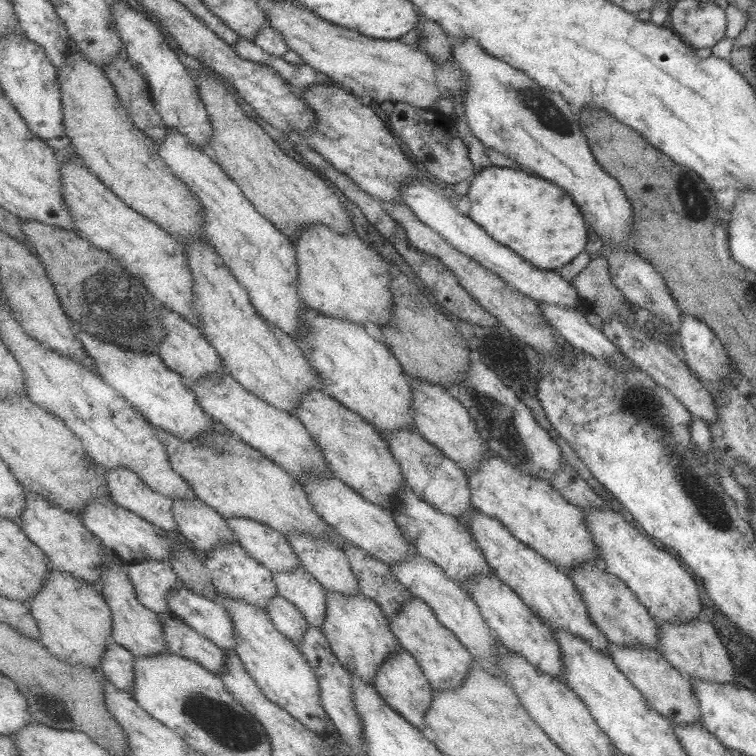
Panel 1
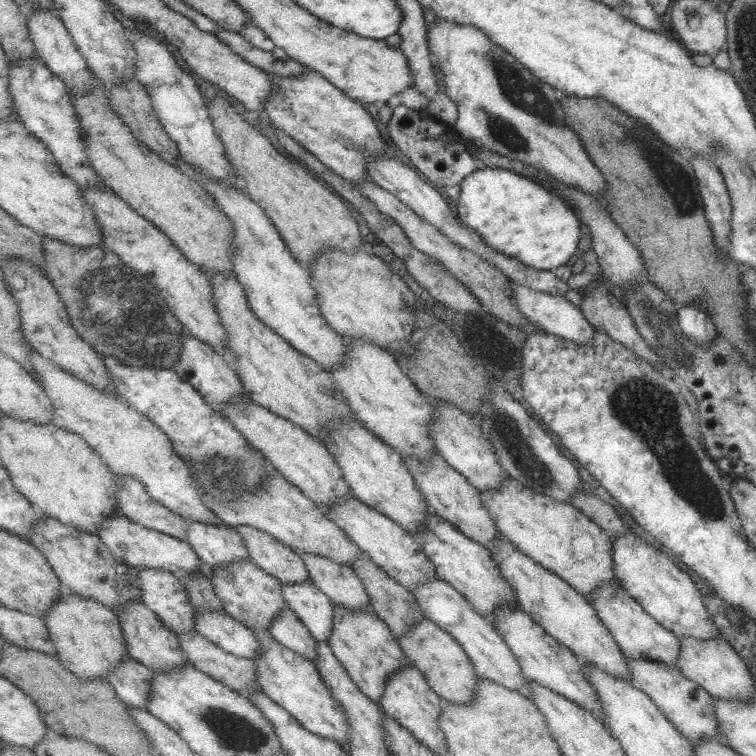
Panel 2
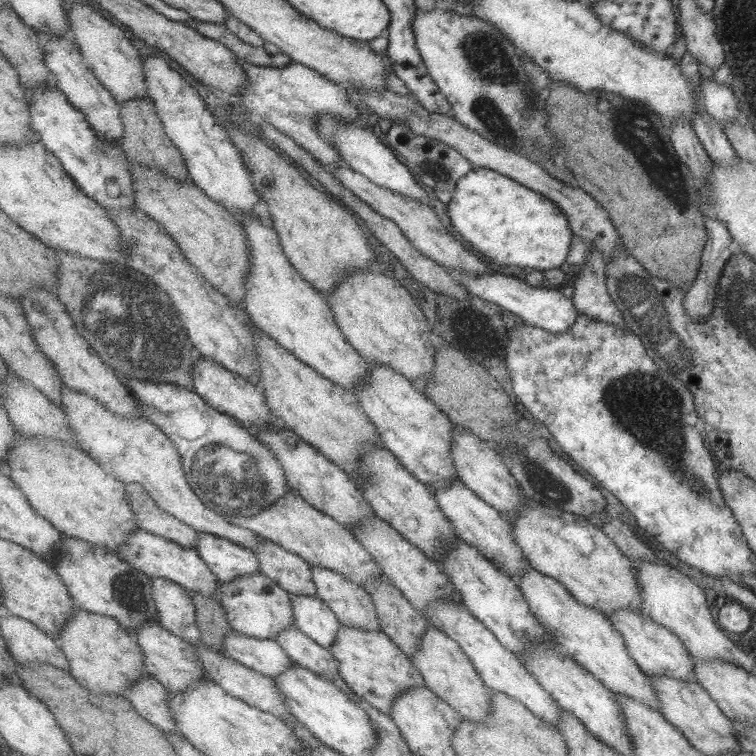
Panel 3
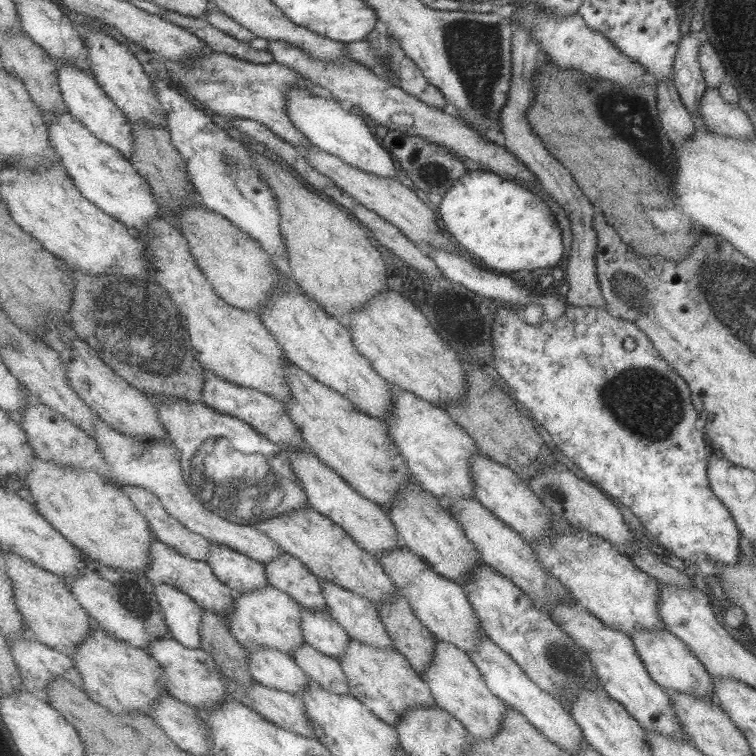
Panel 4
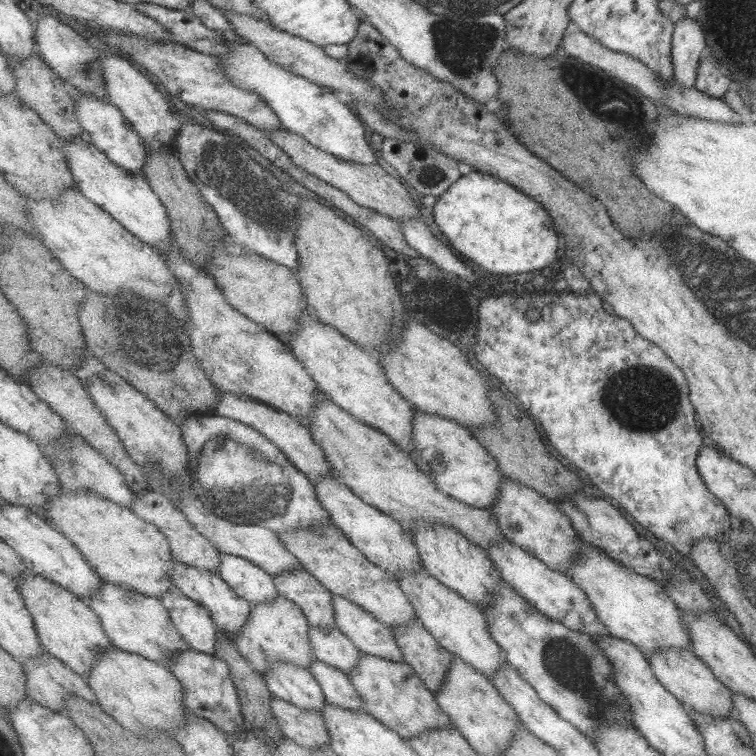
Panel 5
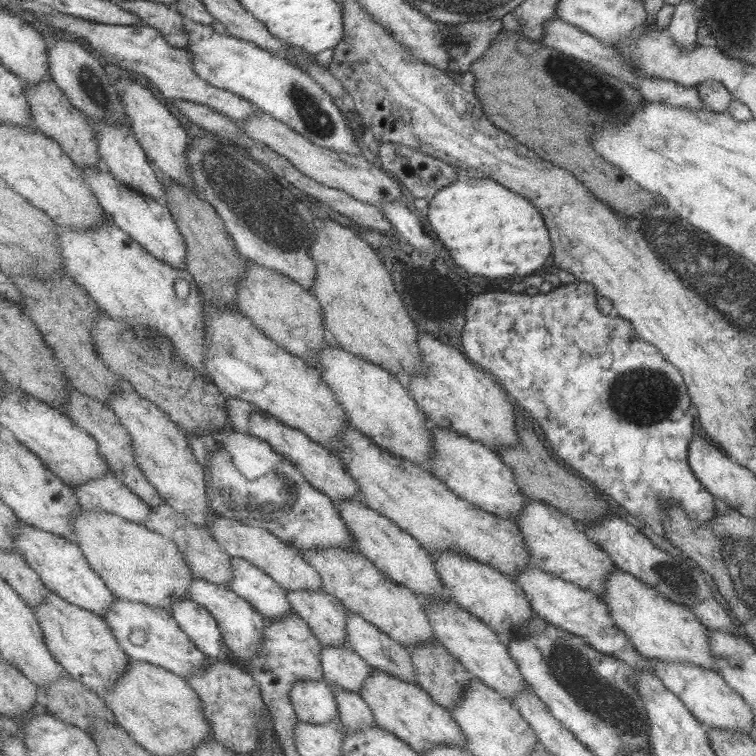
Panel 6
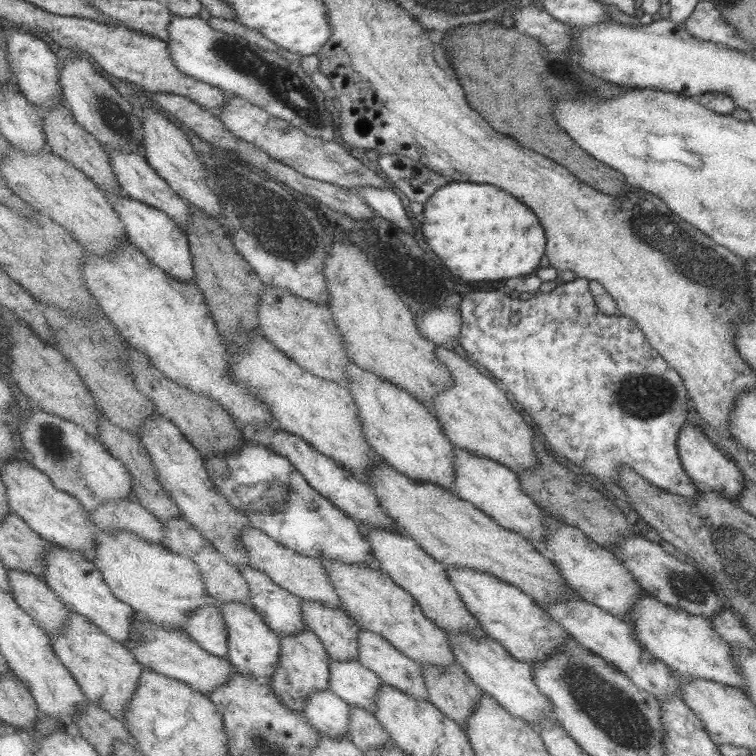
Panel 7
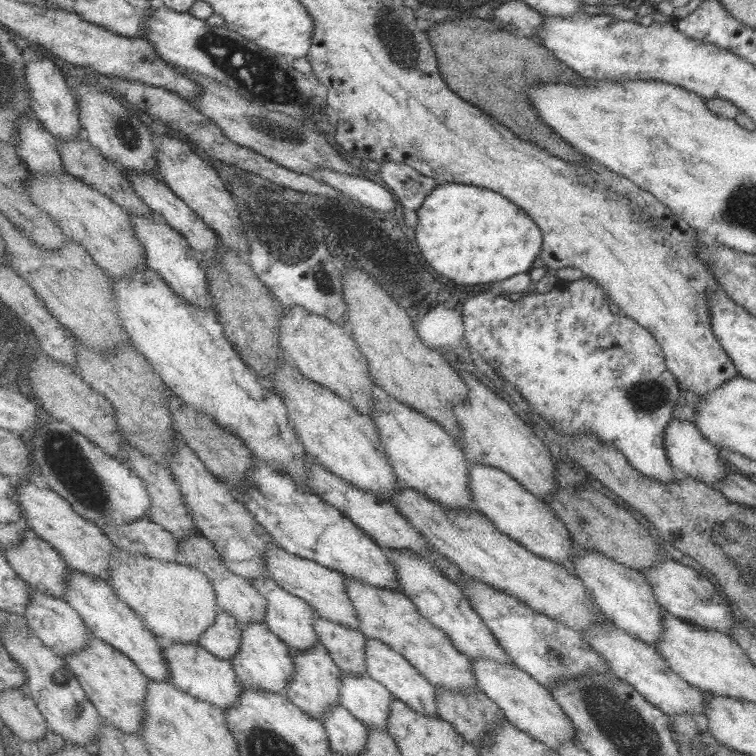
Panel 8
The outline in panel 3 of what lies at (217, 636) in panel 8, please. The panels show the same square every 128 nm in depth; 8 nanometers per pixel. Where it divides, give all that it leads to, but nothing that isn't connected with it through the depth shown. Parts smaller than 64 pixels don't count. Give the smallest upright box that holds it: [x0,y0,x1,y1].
[152,577,202,645]

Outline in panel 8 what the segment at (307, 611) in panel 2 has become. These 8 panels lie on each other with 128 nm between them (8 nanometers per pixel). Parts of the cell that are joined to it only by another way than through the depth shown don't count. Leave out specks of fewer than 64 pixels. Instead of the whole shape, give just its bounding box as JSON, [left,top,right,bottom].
[341,673,393,730]

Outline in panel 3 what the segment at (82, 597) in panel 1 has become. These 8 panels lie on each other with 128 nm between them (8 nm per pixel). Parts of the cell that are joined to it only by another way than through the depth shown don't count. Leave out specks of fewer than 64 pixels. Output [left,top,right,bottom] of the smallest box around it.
[59,608,147,698]

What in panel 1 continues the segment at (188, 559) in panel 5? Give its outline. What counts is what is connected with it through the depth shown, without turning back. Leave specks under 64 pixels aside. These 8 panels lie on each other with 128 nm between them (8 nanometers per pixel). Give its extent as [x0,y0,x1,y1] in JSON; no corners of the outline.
[107,468,180,533]

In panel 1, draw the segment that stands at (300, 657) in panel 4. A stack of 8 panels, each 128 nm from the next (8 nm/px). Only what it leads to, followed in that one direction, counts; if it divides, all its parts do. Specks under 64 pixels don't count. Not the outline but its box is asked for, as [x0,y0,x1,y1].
[267,595,309,643]

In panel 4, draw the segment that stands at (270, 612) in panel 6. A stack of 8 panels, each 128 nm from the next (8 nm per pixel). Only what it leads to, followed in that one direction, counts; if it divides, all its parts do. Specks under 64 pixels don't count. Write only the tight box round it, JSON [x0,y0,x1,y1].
[208,543,270,599]

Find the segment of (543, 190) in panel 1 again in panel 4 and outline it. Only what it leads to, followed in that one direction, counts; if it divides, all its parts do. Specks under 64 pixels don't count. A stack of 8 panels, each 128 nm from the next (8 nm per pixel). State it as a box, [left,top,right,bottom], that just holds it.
[436,168,563,272]

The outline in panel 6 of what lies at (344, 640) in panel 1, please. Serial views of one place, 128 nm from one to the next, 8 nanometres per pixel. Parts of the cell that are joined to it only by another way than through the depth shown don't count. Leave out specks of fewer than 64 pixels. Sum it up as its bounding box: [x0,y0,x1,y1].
[361,669,468,754]

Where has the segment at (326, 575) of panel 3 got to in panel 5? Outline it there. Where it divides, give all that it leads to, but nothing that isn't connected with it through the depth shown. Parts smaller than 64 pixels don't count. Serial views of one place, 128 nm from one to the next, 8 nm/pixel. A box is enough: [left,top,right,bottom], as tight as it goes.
[334,595,406,662]

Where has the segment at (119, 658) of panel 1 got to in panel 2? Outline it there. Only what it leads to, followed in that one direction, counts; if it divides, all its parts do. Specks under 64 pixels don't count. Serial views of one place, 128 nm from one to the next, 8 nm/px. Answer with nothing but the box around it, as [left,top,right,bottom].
[107,656,155,710]

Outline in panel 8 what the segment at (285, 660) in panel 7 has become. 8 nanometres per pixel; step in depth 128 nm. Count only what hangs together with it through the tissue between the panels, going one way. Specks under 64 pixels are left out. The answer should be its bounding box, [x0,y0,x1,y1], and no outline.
[287,641,345,720]

